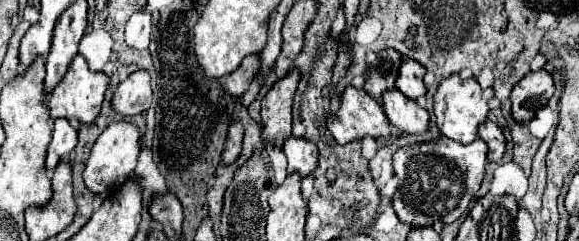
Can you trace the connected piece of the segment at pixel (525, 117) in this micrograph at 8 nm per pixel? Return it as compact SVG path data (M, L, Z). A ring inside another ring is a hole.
M547 70L529 72L521 78L511 92L511 116L517 124L527 124L533 120L535 112L547 106L549 98L555 92L553 76Z

